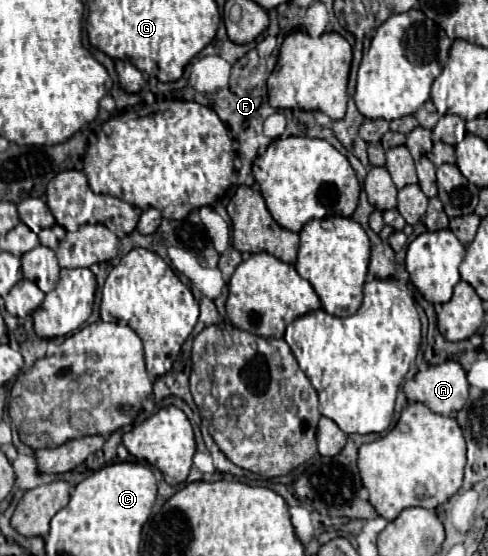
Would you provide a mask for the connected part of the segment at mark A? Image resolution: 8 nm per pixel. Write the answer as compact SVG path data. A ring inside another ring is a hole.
M445 361L419 371L403 387L407 401L427 405L439 415L455 415L467 401L469 383L457 361Z

